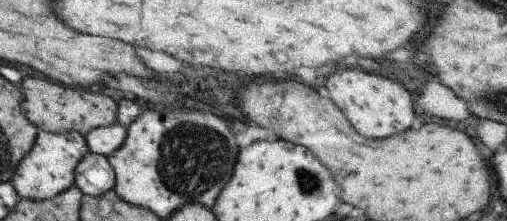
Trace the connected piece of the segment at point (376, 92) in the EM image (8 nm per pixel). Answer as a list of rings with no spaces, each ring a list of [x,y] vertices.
[[[341,68],[329,74],[325,88],[331,102],[341,110],[341,114],[345,114],[351,128],[365,138],[387,138],[411,128],[415,116],[413,102],[409,92],[401,84],[395,84],[381,76],[371,76],[355,68]]]

